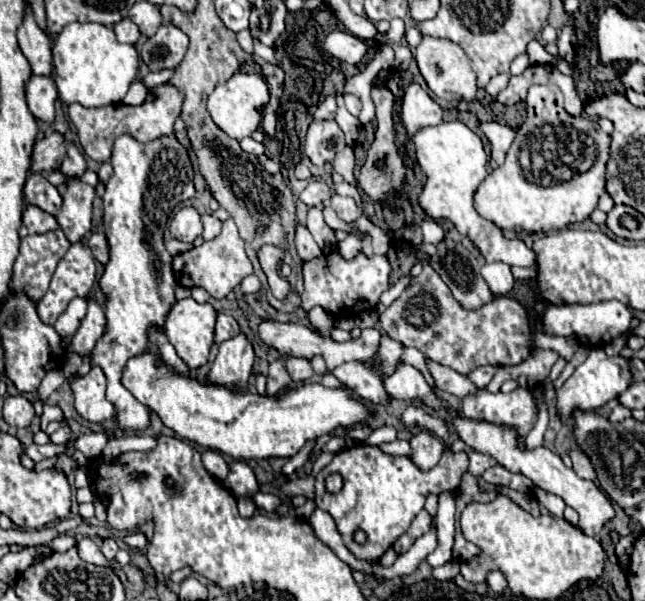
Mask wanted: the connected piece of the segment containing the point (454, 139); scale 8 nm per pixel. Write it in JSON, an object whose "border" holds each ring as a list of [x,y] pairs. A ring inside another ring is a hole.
{"border":[[[443,122],[439,126],[429,126],[413,136],[417,148],[417,162],[427,174],[425,188],[419,196],[421,208],[431,218],[447,218],[455,224],[459,234],[467,236],[475,248],[481,252],[485,262],[507,262],[507,264],[535,264],[535,252],[525,246],[523,240],[507,238],[503,230],[485,220],[473,204],[475,190],[487,176],[487,154],[483,150],[481,138],[471,132],[463,122]]]}

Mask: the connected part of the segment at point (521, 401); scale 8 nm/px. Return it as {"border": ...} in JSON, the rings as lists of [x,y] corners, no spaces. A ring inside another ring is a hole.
{"border":[[[517,388],[509,394],[477,390],[463,398],[463,414],[485,414],[485,418],[495,418],[501,424],[513,426],[521,436],[537,422],[537,406],[531,392],[525,388]]]}

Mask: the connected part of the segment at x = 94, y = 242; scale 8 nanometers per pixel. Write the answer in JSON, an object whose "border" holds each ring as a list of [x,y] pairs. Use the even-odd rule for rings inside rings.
{"border":[[[103,232],[91,234],[91,238],[87,240],[87,246],[91,248],[97,262],[101,262],[101,264],[109,262],[109,244],[105,244],[105,234]]]}

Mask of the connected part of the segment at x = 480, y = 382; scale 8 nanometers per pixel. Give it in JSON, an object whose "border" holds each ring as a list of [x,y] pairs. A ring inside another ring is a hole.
{"border":[[[481,366],[481,368],[475,368],[471,374],[469,374],[469,380],[477,386],[477,388],[487,388],[487,384],[491,382],[491,378],[495,376],[497,372],[497,366]]]}

